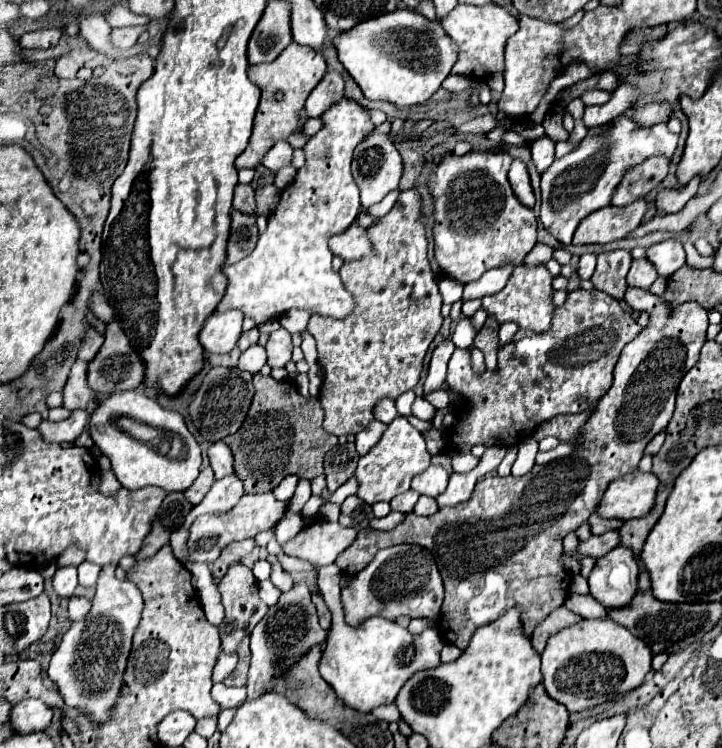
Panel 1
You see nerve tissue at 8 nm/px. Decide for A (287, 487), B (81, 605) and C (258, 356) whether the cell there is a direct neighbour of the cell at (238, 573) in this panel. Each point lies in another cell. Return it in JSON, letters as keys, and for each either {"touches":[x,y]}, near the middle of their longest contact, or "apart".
{"A":"apart","B":"apart","C":"apart"}

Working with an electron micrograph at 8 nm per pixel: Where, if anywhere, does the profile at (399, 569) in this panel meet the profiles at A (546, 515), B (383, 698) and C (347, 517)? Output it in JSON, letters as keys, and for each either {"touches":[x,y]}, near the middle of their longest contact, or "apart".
{"A":{"touches":[434,562]},"B":{"touches":[365,620]},"C":"apart"}

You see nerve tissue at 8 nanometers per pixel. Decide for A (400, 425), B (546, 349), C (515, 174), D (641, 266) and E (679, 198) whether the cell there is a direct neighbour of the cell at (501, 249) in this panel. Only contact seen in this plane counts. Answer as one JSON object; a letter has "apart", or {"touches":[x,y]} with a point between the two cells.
{"A":"apart","B":"apart","C":{"touches":[513,190]},"D":"apart","E":"apart"}

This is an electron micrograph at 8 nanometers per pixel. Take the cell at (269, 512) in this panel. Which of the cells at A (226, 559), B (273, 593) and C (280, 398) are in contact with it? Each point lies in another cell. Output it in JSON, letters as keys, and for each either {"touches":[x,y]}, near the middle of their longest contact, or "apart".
{"A":{"touches":[228,545]},"B":"apart","C":{"touches":[258,493]}}

